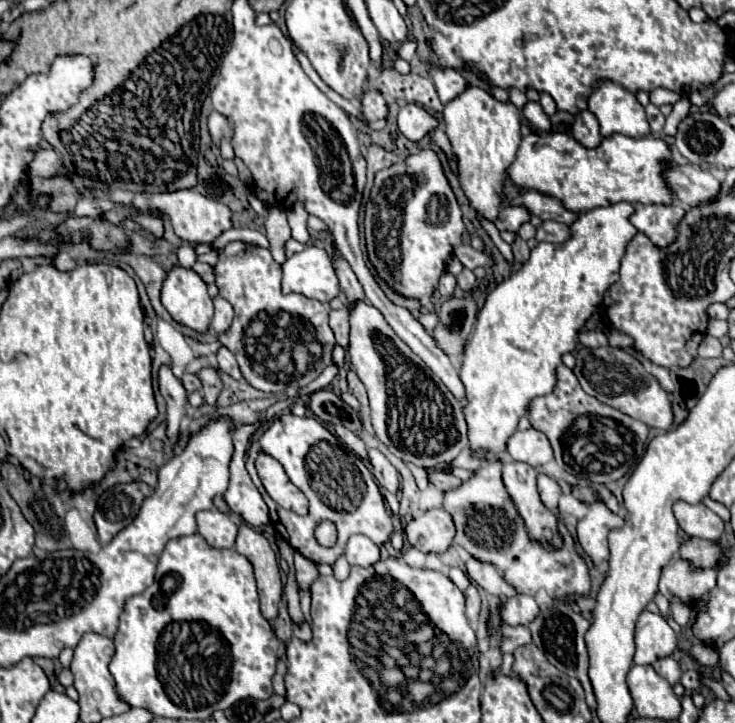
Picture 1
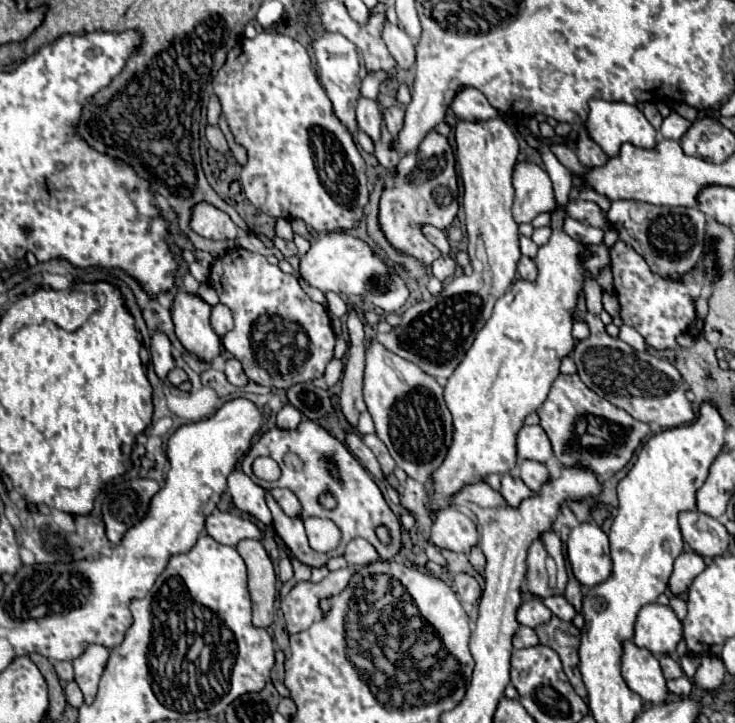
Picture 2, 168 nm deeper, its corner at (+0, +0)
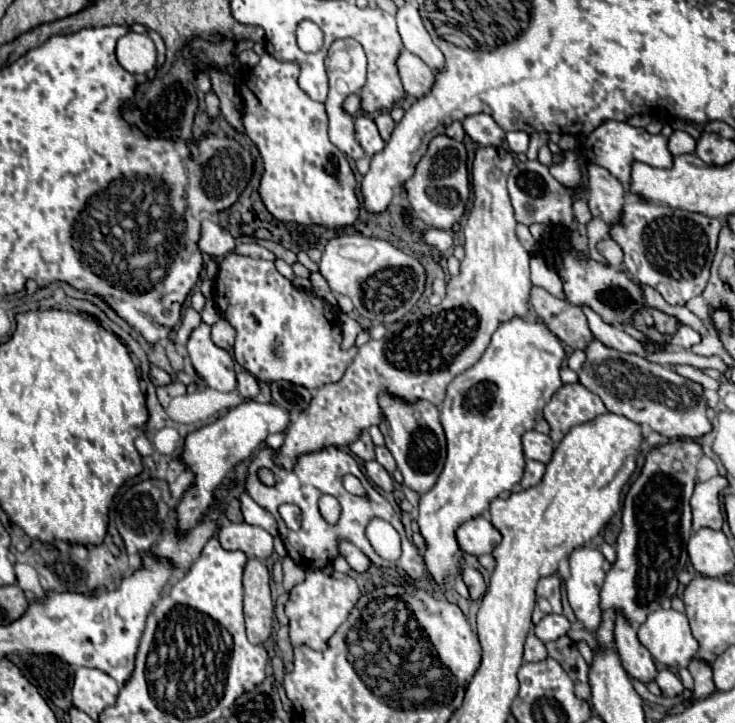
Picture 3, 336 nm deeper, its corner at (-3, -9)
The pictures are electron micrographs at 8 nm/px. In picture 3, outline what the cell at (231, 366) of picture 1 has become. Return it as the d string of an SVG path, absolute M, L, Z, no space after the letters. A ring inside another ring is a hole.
M238 370L236 380L238 380L238 392L240 392L242 396L246 396L246 398L254 398L254 396L260 392L260 388L258 388L258 380L256 380L250 372L246 372L246 370Z

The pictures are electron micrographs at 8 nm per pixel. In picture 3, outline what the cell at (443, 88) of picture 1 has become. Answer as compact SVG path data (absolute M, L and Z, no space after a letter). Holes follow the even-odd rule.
M474 114L462 120L462 126L466 134L476 142L476 144L504 144L506 132L494 122L492 116L488 114Z

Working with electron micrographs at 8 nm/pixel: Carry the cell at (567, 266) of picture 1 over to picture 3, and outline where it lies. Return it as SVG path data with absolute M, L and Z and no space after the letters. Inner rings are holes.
M514 316L506 322L500 322L498 330L492 334L492 342L482 354L482 358L456 376L452 384L448 386L446 400L440 410L440 420L446 432L446 442L448 442L448 456L444 470L428 492L420 496L420 516L418 516L418 526L422 536L426 538L426 552L424 552L424 562L428 566L428 572L434 576L438 584L448 584L458 576L458 562L460 558L456 556L460 552L454 530L474 518L480 516L484 510L488 510L490 500L494 500L500 492L512 490L514 484L520 482L522 472L524 472L524 454L522 454L522 434L532 430L534 424L542 418L542 408L548 404L552 392L560 388L560 366L566 358L564 344L558 340L556 334L550 332L542 320L532 318L532 316Z

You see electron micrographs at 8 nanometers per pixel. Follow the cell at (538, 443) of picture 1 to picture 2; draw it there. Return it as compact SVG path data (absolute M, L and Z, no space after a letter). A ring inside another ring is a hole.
M523 425L517 435L517 457L545 463L553 457L551 443L541 425Z

